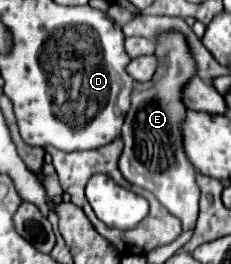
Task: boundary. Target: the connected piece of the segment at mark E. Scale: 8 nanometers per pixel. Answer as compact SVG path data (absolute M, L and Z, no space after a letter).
M177 32L157 38L155 56L159 58L159 68L149 82L137 84L131 108L125 116L121 132L125 148L119 158L119 170L131 184L151 190L155 198L181 220L183 230L193 230L199 214L199 188L195 184L195 168L189 164L181 142L181 122L185 118L181 90L197 68L189 54L185 36Z

